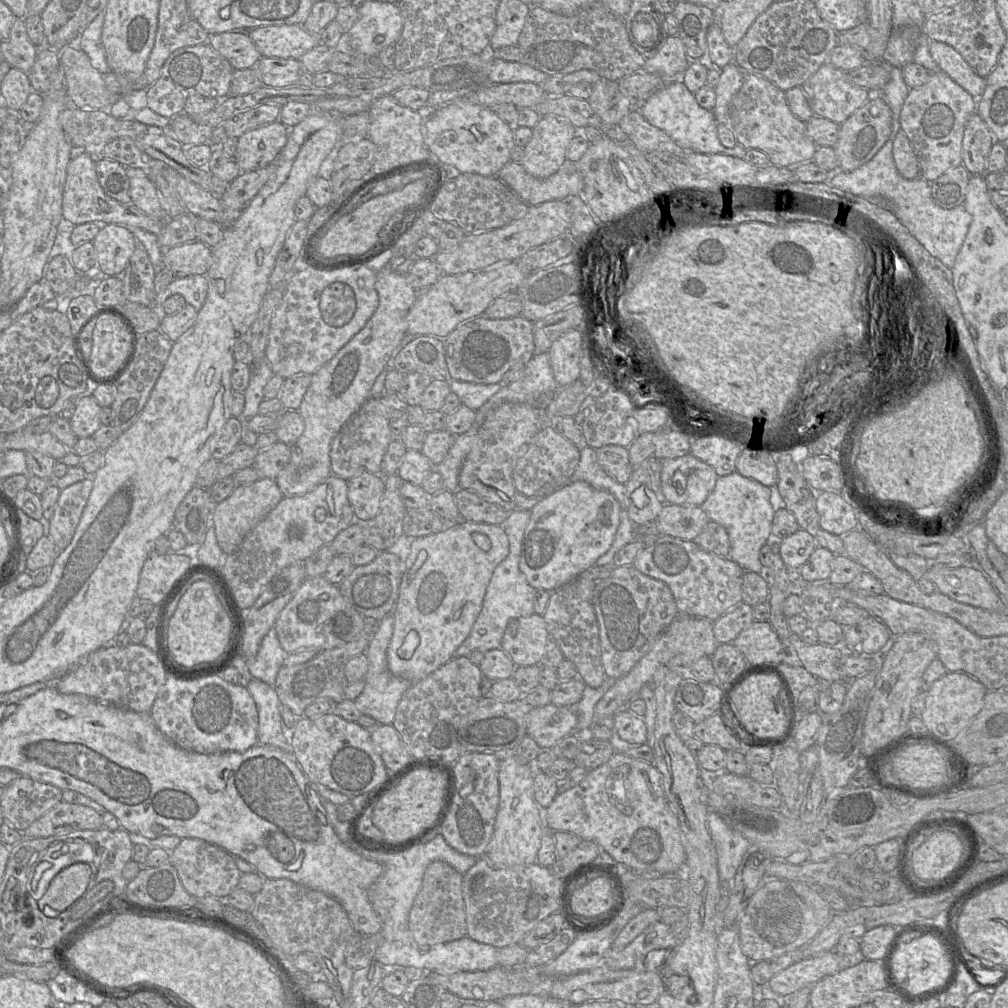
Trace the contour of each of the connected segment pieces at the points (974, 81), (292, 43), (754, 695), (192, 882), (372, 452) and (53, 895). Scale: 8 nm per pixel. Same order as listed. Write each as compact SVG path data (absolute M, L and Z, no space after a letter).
M930 41L929 53L939 68L976 99L981 98L986 78L979 76L952 46Z
M301 24L257 27L249 31L249 36L262 57L282 59L299 60L301 56L320 43L319 35L310 33Z
M755 674L745 680L731 696L733 714L757 739L780 737L786 728L787 697L775 674Z
M182 838L170 852L170 862L177 870L184 888L196 898L214 896L225 900L238 887L242 872L228 851L198 838Z
M370 397L365 404L341 427L330 450L331 472L346 481L364 472L381 474L383 458L393 435L390 421L380 397Z
M74 863L61 870L50 882L43 897L37 901L42 911L49 906L58 912L68 909L87 889L92 874L90 864Z

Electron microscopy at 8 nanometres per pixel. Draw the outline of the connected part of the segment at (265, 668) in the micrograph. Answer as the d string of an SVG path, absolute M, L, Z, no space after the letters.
M273 626L263 637L256 656L247 661L252 679L258 679L274 686L279 669L287 655Z

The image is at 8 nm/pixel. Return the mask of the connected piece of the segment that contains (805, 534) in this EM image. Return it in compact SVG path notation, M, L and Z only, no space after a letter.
M804 529L780 541L779 551L784 564L792 571L797 571L817 547L814 536Z

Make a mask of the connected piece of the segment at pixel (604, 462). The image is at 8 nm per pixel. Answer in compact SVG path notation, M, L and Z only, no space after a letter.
M606 445L596 449L597 460L602 469L617 482L625 485L633 473L627 447Z

